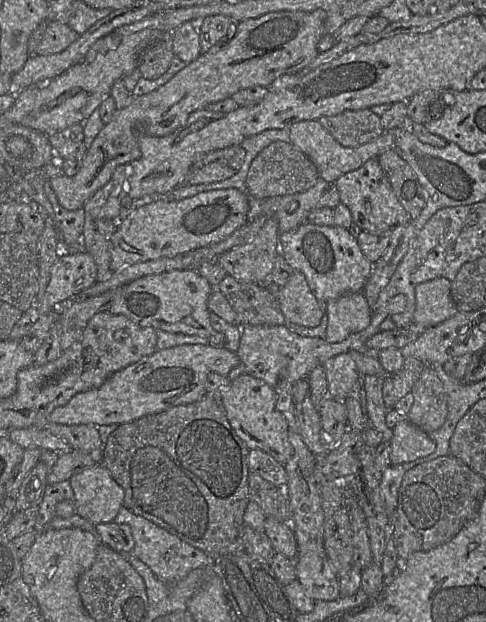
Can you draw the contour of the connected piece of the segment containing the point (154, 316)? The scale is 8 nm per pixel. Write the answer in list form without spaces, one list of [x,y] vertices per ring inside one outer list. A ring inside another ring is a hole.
[[[173,270],[161,274],[148,275],[116,288],[108,311],[116,315],[125,315],[140,327],[153,327],[156,330],[171,333],[199,335],[208,338],[211,346],[223,347],[225,335],[215,331],[210,324],[208,298],[213,289],[208,280],[202,277],[196,270]]]

